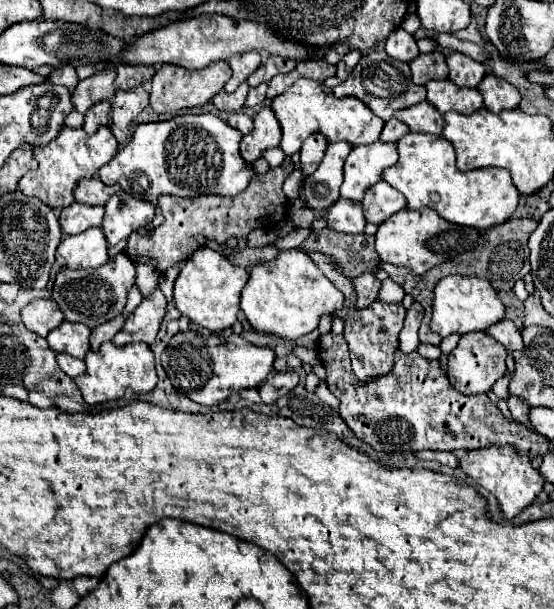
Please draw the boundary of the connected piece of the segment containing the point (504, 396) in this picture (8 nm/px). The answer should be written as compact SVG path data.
M513 360L513 366L512 370L508 368L507 369L509 371L509 376L507 377L502 377L501 379L499 379L492 387L492 391L494 392L494 394L502 400L507 400L509 398L509 393L508 393L508 386L510 384L510 381L512 380L513 377L513 372L515 369L515 364L514 364L514 360Z

